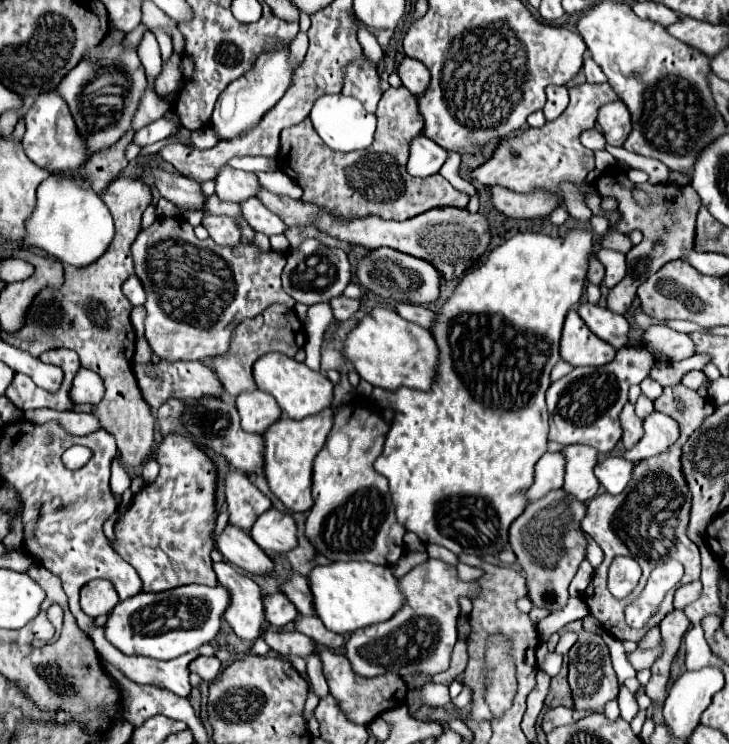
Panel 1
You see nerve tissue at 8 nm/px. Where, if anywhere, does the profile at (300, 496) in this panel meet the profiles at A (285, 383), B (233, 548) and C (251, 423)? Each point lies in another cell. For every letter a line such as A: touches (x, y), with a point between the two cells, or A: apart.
A: touches (306, 416)
B: apart
C: touches (271, 425)

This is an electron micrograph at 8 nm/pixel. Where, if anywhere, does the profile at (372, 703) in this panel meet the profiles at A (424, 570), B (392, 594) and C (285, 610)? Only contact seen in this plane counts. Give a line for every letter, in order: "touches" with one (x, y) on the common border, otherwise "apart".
A: touches (370, 676)
B: apart
C: apart

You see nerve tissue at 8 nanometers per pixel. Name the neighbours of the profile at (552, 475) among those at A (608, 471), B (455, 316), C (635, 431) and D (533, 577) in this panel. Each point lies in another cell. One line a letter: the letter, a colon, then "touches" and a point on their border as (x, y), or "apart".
A: apart
B: touches (534, 475)
C: apart
D: touches (545, 494)

